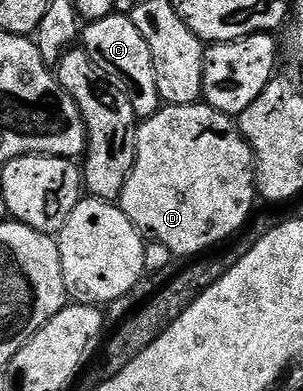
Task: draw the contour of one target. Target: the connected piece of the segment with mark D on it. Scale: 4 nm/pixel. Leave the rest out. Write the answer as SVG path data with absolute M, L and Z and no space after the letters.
M199 101L179 107L163 106L155 115L145 116L139 122L136 157L132 173L122 190L120 206L134 226L153 242L168 245L176 257L201 256L206 253L201 251L233 240L245 228L255 210L254 199L254 154L231 116Z

